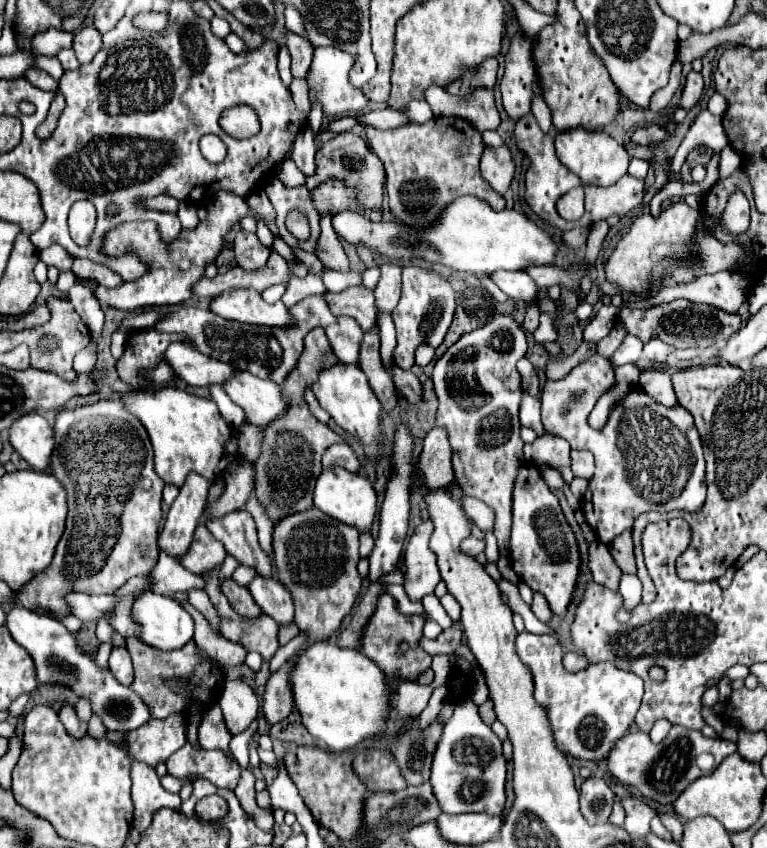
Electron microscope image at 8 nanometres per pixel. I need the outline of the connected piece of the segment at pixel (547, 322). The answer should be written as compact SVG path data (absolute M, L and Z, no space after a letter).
M542 312L540 314L540 326L538 330L534 332L534 338L538 344L546 344L546 342L554 342L558 336L556 332L556 326L554 326L554 316L548 314L548 312Z

